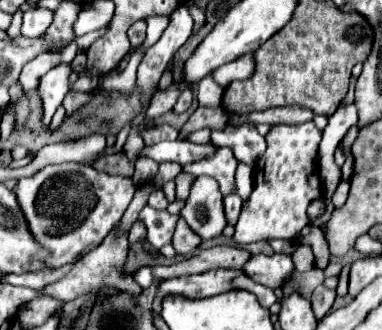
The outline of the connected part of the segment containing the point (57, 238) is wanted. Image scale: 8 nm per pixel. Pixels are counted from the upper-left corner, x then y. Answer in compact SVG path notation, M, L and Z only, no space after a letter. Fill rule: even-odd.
M60 163L48 165L28 179L20 179L16 185L16 197L32 233L44 247L50 249L52 257L46 259L48 267L60 267L74 261L80 253L86 253L100 245L110 229L122 219L126 207L136 193L136 185L130 177L108 175L96 171L92 165Z

